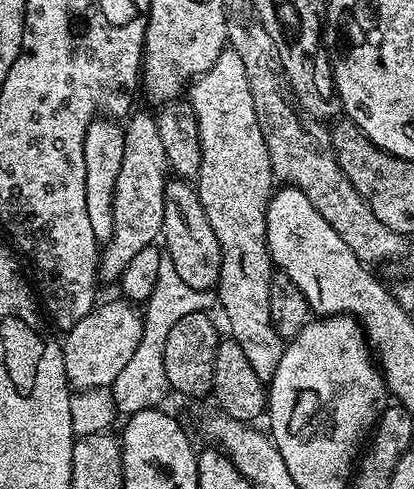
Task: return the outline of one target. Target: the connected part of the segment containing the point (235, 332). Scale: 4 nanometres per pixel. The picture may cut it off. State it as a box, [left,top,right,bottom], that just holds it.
[189,49,285,381]

